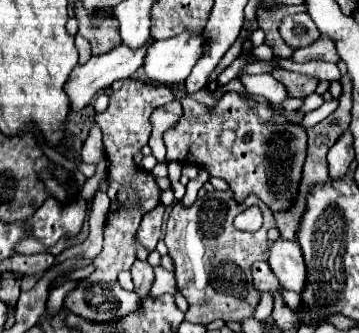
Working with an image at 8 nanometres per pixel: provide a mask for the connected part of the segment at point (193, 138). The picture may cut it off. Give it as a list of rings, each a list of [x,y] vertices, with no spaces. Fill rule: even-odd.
[[[234,91],[224,93],[214,107],[206,107],[190,95],[180,97],[180,103],[184,109],[182,117],[164,133],[168,161],[206,167],[212,177],[228,181],[236,201],[256,195],[274,213],[282,213],[292,207],[298,197],[302,167],[306,161],[306,129],[302,125],[292,123],[284,113],[272,113],[272,117],[262,123],[258,115],[252,113],[252,101]],[[224,129],[234,131],[238,135],[238,143],[224,147],[220,143],[220,133]]]

